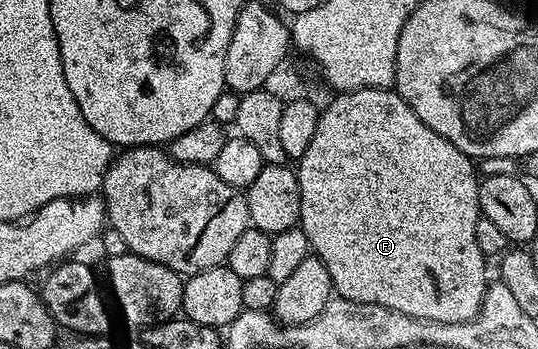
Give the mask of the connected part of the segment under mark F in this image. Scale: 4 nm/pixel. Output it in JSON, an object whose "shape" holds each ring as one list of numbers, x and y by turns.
{"shape":[[352,89,349,93,338,92,326,109,320,110,318,126,312,136,310,146,296,162,295,172,299,179,301,196,301,219,299,227,307,235,310,250,321,260,323,267,331,275,334,294,355,303,375,303,379,307,415,319,438,321,441,324,465,324,477,316,484,301,487,278,485,264,487,258,475,243,475,223,481,217,479,207,479,173,474,162,459,147,447,143,443,135,431,131,411,107,393,89]]}

